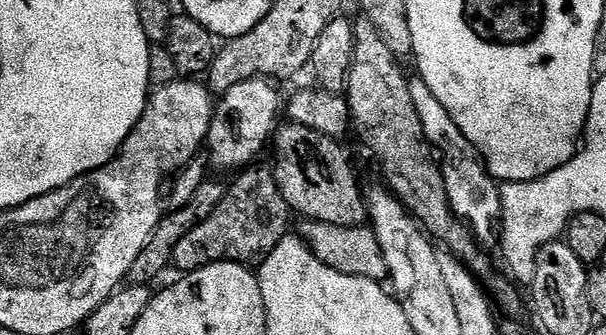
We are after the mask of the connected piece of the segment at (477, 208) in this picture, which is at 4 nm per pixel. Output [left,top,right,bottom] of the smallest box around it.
[409,74,502,244]

